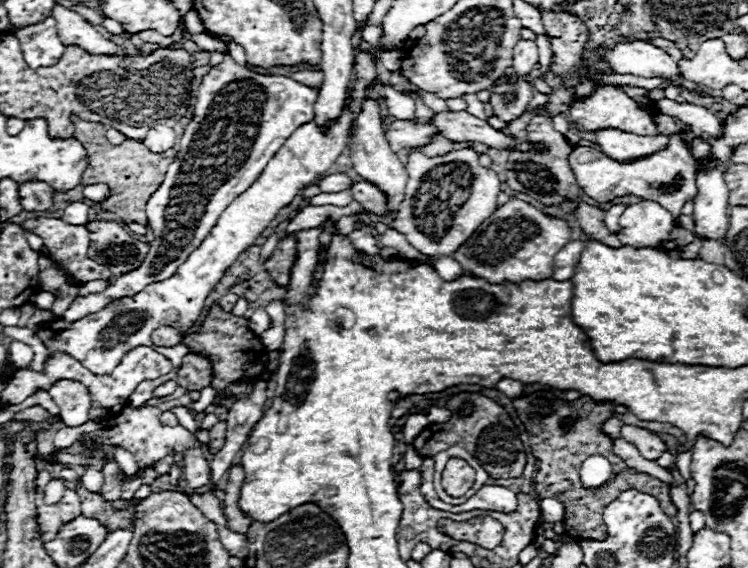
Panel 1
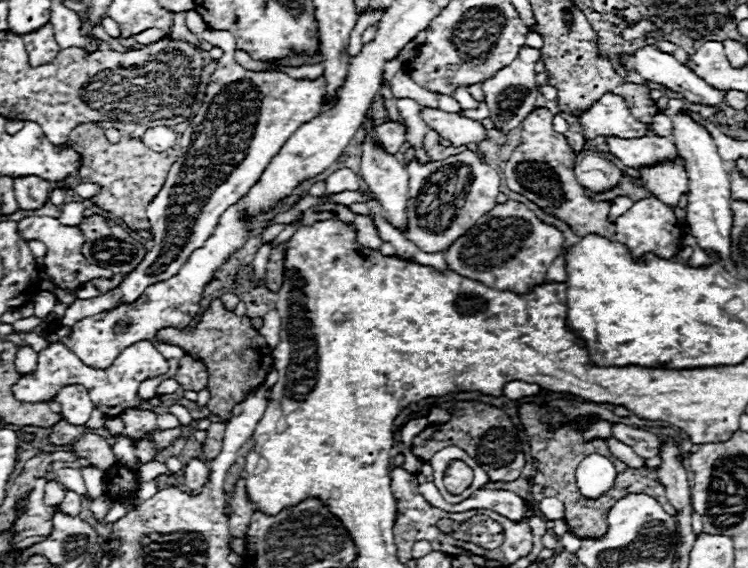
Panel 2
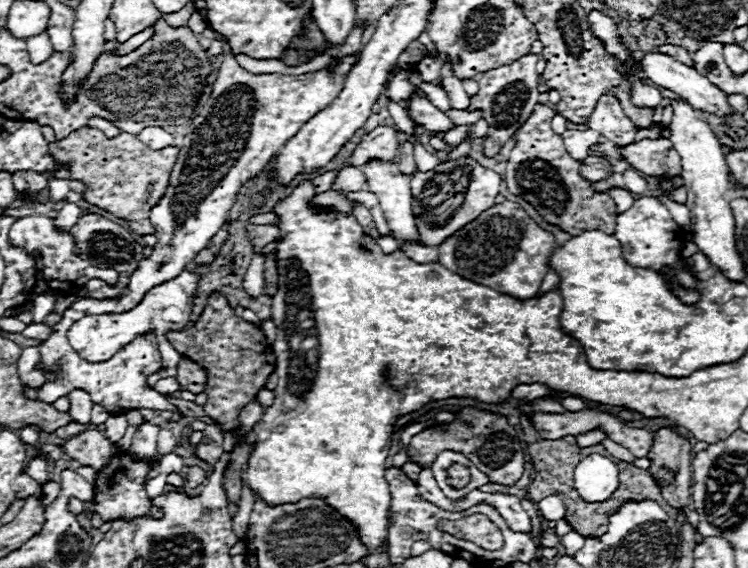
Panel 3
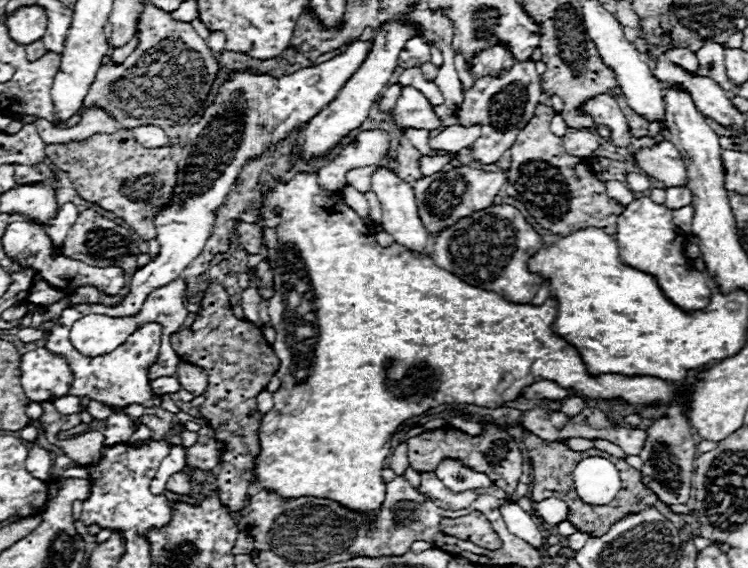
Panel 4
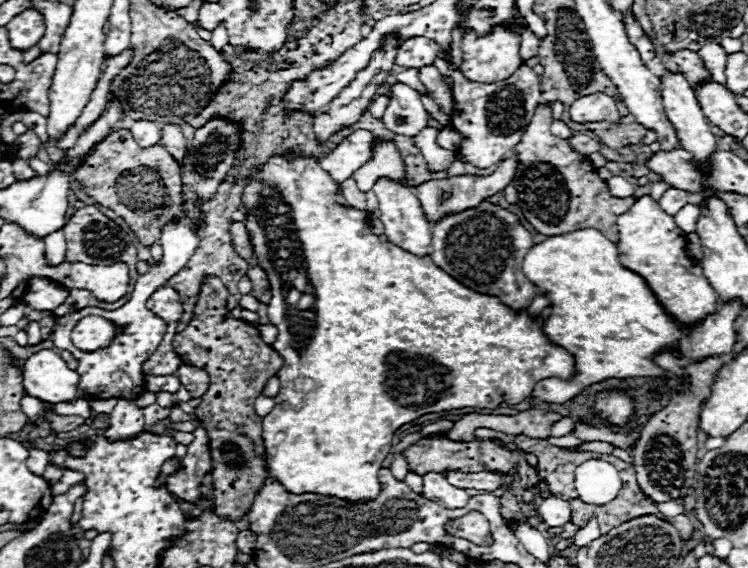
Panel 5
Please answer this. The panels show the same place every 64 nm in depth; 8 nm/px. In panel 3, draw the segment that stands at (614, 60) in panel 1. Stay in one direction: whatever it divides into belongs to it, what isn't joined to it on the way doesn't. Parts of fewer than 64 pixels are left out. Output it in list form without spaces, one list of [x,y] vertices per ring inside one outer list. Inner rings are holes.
[[[660,52],[646,54],[642,58],[642,70],[644,70],[646,78],[654,80],[654,84],[676,92],[680,98],[688,100],[692,104],[692,108],[696,108],[696,110],[704,110],[704,112],[710,112],[710,114],[716,114],[716,116],[728,116],[732,112],[732,106],[728,104],[728,94],[726,92],[722,92],[718,86],[710,84],[710,80],[700,76],[694,68],[684,66],[684,64],[676,62],[674,58],[666,56],[666,54],[660,54]]]

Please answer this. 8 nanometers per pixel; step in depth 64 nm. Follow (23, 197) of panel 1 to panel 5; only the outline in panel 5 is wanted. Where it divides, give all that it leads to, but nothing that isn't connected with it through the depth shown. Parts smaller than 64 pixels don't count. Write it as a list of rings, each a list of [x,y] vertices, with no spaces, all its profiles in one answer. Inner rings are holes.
[[[12,160],[12,168],[14,168],[16,180],[30,180],[36,176],[36,172],[28,166],[26,160]]]

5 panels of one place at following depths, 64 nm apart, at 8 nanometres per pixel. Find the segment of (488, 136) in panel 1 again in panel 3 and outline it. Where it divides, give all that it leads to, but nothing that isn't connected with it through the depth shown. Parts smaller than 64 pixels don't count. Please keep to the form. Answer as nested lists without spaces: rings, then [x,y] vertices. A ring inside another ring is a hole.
[[[412,96],[406,100],[408,106],[408,118],[420,126],[424,126],[430,132],[448,132],[450,128],[454,128],[454,124],[450,122],[450,118],[440,112],[434,104],[430,104],[426,98],[422,96]]]

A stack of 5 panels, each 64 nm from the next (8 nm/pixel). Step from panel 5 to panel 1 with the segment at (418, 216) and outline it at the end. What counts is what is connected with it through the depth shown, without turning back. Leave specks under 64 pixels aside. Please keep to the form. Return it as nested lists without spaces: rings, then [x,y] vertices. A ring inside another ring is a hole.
[[[368,98],[362,106],[362,112],[356,116],[356,122],[354,122],[354,134],[350,136],[350,142],[348,142],[352,146],[350,158],[352,158],[352,164],[354,164],[354,170],[364,180],[374,182],[374,186],[378,186],[378,188],[382,188],[382,192],[386,192],[388,204],[390,204],[390,214],[396,216],[400,202],[404,200],[404,188],[406,188],[406,182],[408,182],[408,174],[406,174],[404,164],[390,150],[388,140],[384,138],[382,124],[384,124],[384,120],[382,120],[382,110],[380,110],[378,100]]]

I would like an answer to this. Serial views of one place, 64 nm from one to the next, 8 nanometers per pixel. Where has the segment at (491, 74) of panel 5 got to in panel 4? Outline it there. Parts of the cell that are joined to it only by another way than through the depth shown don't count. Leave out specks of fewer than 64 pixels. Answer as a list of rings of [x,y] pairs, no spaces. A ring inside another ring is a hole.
[[[494,44],[494,46],[482,50],[480,54],[476,54],[474,60],[472,60],[472,64],[474,66],[468,68],[470,74],[474,78],[482,78],[482,76],[498,74],[502,70],[510,70],[516,64],[516,60],[514,60],[514,56],[512,56],[512,52],[510,52],[508,46]]]

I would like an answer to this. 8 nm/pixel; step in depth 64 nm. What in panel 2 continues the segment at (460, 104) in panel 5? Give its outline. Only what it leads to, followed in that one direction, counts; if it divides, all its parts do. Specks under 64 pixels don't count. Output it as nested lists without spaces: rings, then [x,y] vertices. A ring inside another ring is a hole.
[[[524,46],[518,54],[518,58],[514,60],[514,64],[498,70],[494,74],[494,78],[484,80],[482,82],[482,90],[484,90],[484,102],[488,104],[490,110],[490,120],[496,124],[498,130],[502,130],[504,134],[508,134],[512,128],[520,126],[524,122],[524,118],[536,108],[536,96],[538,96],[538,84],[536,84],[536,70],[534,64],[540,60],[540,52]]]

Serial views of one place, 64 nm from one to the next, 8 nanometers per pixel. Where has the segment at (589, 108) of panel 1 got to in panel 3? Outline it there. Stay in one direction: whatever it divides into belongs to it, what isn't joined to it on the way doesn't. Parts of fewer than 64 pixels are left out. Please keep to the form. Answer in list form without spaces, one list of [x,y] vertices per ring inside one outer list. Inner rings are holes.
[[[604,94],[596,102],[594,112],[590,116],[590,122],[588,122],[588,128],[600,132],[602,136],[606,136],[616,146],[632,144],[632,140],[638,132],[638,128],[622,112],[620,102],[610,94]]]

